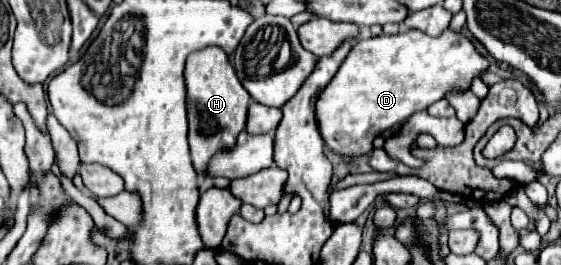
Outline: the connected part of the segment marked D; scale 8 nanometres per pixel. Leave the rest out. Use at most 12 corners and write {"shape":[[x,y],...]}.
{"shape":[[452,30],[358,40],[318,98],[342,156],[468,88],[488,60]]}

